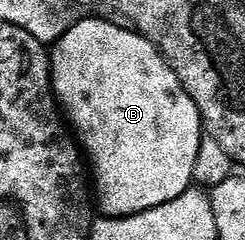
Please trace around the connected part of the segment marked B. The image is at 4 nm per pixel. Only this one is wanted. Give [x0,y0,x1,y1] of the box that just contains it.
[50,18,204,217]

